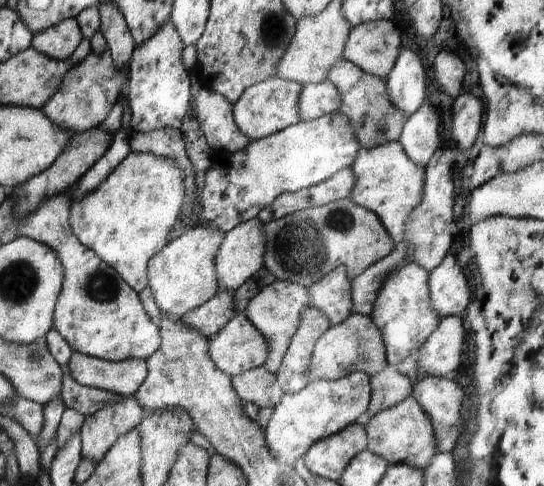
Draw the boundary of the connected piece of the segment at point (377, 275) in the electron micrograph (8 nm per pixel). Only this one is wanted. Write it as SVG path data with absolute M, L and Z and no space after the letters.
M404 240L395 247L390 256L371 265L366 272L350 279L353 286L353 313L370 316L377 303L378 294L391 273L402 269L411 260L414 250L411 243Z

